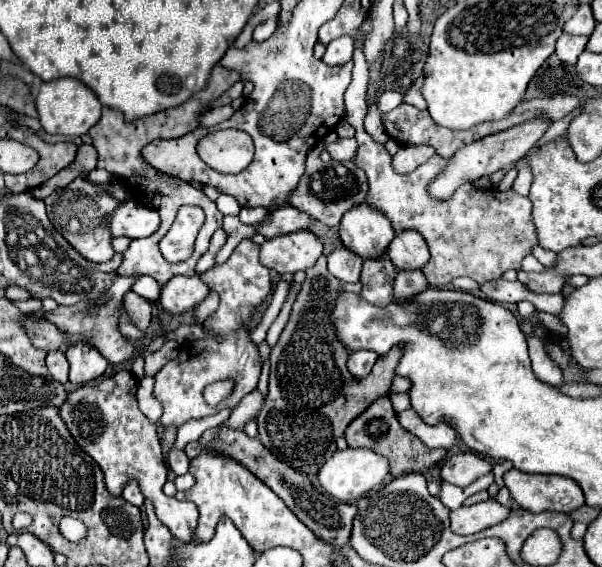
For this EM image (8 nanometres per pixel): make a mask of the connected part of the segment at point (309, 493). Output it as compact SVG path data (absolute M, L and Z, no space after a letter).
M207 430L203 432L203 436L197 440L197 442L191 442L185 446L185 454L189 458L195 458L203 448L207 446L215 446L223 452L227 452L229 456L233 456L237 462L241 462L245 468L249 468L261 482L265 482L287 506L289 510L317 536L321 538L323 542L329 542L333 548L343 548L349 544L349 538L351 538L351 528L353 528L353 518L357 514L357 506L353 504L343 504L343 502L335 502L333 498L317 492L309 478L293 468L289 468L285 462L281 462L279 458L275 458L261 442L259 438L251 440L245 432L239 432L239 430L221 430L219 436L215 434L215 430Z

